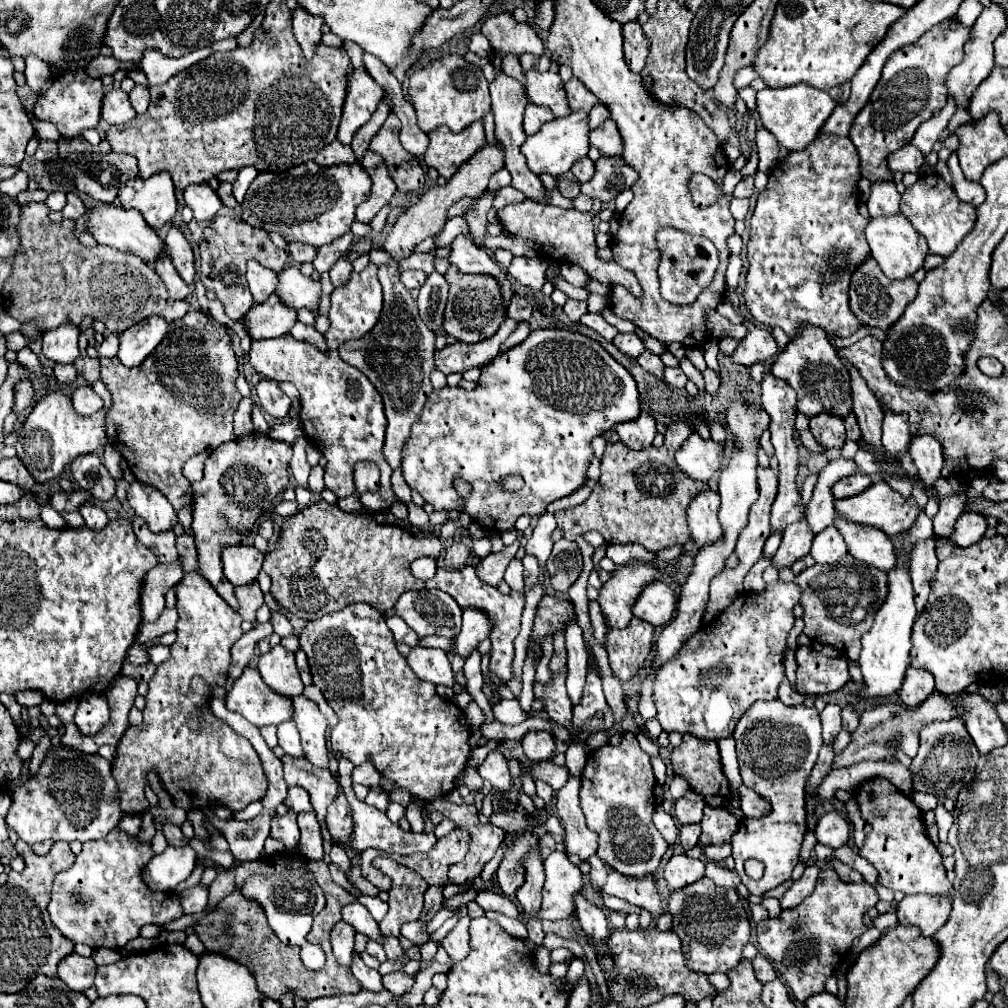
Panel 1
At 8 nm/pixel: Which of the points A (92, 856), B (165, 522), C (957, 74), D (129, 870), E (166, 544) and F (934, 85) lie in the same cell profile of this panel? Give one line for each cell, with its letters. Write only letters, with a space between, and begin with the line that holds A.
A D
B
C
E
F

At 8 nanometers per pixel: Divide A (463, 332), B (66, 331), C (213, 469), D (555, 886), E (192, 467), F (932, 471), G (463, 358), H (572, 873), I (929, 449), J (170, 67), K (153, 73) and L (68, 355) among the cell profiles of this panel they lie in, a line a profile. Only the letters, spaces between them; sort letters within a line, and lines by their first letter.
A
B L
C
D H
E
F I
G
J K

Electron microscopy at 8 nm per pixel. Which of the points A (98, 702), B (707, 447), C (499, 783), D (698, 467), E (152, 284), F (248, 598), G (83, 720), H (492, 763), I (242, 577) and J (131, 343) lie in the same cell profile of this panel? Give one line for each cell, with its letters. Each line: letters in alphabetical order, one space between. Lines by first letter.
A G
B D
C H
E
F
I
J

